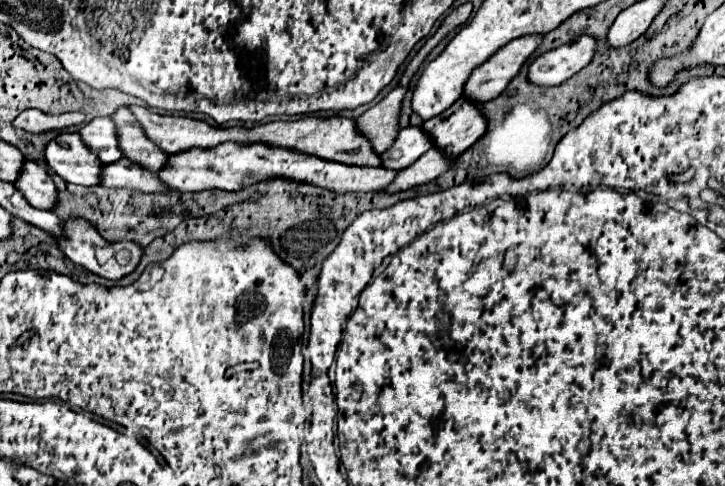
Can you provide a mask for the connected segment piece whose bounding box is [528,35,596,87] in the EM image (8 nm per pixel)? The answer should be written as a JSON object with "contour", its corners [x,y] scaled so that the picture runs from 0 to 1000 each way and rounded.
{"contour":[[[803,72],[783,93],[753,105],[731,130],[728,171],[742,179],[764,179],[778,171],[811,134],[811,126],[819,113],[819,97],[822,84],[817,84],[817,76],[811,72]]]}

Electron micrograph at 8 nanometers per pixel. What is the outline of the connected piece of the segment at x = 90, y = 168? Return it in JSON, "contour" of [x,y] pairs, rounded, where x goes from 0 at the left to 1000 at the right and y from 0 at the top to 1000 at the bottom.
{"contour":[[[110,274],[77,278],[63,302],[66,344],[94,377],[102,381],[138,381],[141,331],[121,307]]]}

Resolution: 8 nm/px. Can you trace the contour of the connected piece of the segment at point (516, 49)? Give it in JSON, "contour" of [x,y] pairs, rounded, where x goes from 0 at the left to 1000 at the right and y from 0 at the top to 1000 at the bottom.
{"contour":[[[717,76],[684,105],[673,126],[659,134],[640,171],[640,200],[646,208],[670,212],[698,183],[703,163],[717,146],[723,126],[745,93],[748,76]]]}

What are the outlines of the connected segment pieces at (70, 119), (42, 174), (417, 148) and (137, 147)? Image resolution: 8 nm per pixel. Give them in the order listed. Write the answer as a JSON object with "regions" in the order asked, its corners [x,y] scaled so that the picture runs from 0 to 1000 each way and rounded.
{"regions":[[[[36,224],[22,241],[19,261],[33,265],[33,270],[47,274],[47,278],[58,278],[58,274],[66,274],[66,270],[83,270],[83,265],[91,265],[91,261],[99,261],[99,257],[113,257],[116,245],[119,245],[116,233],[63,237],[52,224]]],[[[36,331],[33,364],[28,364],[28,372],[22,372],[22,385],[33,397],[39,418],[47,422],[50,430],[72,434],[77,426],[80,389],[58,340],[52,340],[47,331]]],[[[560,261],[546,278],[546,290],[541,294],[541,302],[535,302],[521,323],[530,348],[557,348],[579,319],[585,319],[590,307],[593,307],[590,282],[579,274],[579,261]]],[[[163,224],[154,245],[166,265],[166,302],[171,307],[171,323],[193,331],[193,340],[210,348],[212,356],[232,340],[232,315],[204,286],[179,224]]]]}

